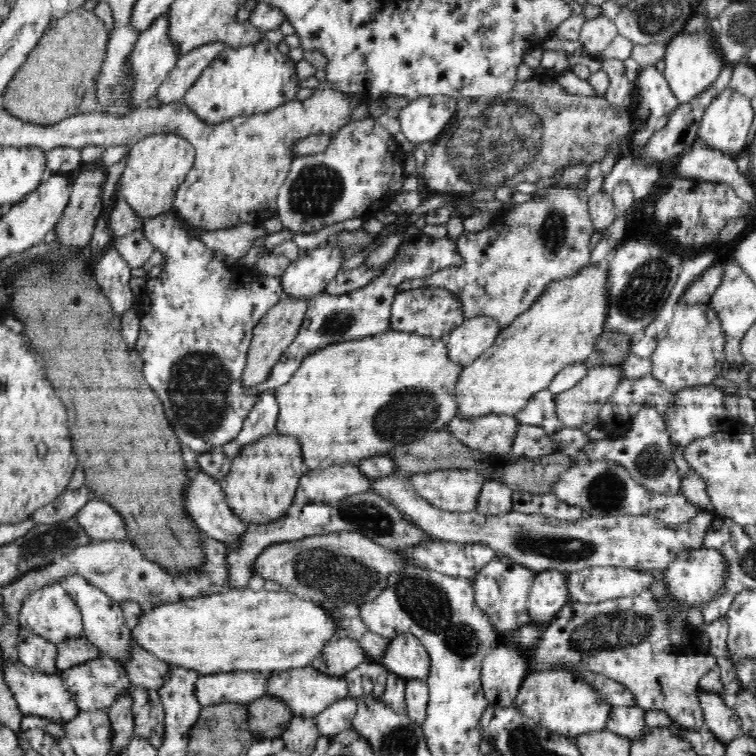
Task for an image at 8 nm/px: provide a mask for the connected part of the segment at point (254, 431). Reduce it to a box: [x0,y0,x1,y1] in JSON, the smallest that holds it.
[237,390,279,446]

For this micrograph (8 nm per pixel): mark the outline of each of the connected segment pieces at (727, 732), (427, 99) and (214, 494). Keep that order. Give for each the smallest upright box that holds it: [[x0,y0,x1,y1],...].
[[697,687,743,746],[396,96,456,142],[184,470,245,548]]

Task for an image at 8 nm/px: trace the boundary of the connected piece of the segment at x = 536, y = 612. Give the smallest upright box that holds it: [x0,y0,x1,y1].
[527,569,569,624]

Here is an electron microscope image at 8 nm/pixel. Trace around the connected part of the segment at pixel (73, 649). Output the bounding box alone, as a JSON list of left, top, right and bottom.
[56,636,100,672]

